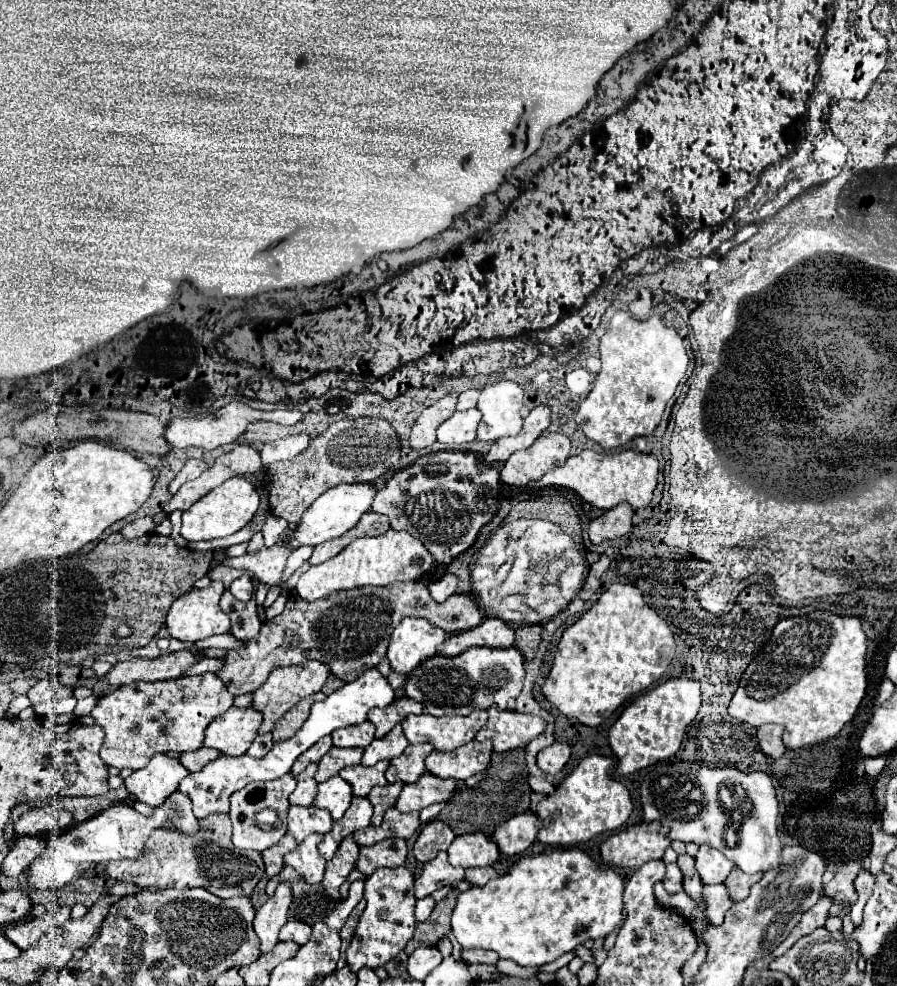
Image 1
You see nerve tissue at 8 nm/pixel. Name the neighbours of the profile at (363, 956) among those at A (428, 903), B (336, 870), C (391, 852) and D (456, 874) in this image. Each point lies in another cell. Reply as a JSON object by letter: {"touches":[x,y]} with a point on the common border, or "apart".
{"A":{"touches":[414,910]},"B":"apart","C":{"touches":[385,866]},"D":{"touches":[413,888]}}

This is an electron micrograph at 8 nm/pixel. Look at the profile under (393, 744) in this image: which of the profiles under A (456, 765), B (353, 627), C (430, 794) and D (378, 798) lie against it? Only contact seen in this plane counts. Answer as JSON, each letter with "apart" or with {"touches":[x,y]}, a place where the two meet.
{"A":"apart","B":"apart","C":"apart","D":"apart"}

